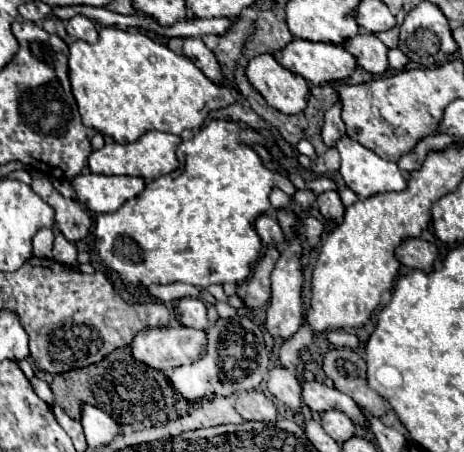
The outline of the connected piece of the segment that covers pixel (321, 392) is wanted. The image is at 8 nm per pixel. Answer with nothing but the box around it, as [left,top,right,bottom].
[301,381,369,427]

